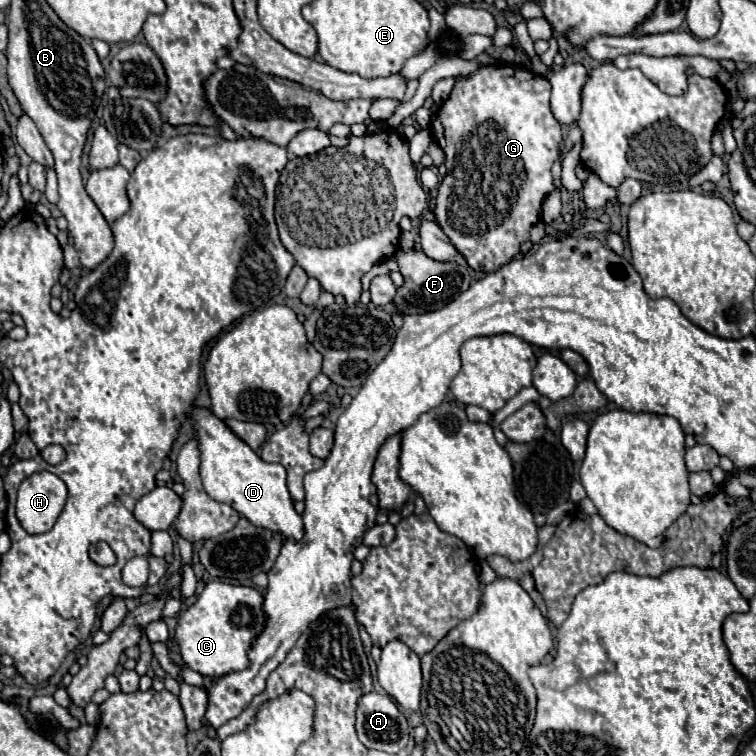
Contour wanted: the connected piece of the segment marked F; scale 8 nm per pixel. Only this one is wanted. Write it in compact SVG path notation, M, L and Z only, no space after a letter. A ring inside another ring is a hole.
M398 249L392 259L398 263L398 269L404 277L404 285L396 289L396 299L394 299L396 311L402 315L436 311L440 307L448 305L450 301L454 301L472 283L470 267L462 261L460 263L454 259L452 261L436 261L416 249Z

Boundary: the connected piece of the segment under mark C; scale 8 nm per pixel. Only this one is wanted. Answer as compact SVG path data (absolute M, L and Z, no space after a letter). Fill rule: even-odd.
M212 581L186 611L178 615L174 643L182 661L204 677L220 677L250 665L248 649L264 627L262 595L252 587Z

